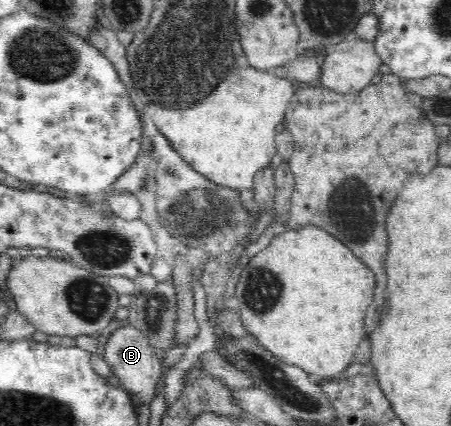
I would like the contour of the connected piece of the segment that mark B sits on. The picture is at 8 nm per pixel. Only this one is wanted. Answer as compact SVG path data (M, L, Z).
M125 323L109 336L104 347L103 357L111 367L111 373L116 377L119 387L134 393L140 399L141 405L149 404L152 401L162 373L161 360L153 351L153 347L145 334L135 329L131 324Z

